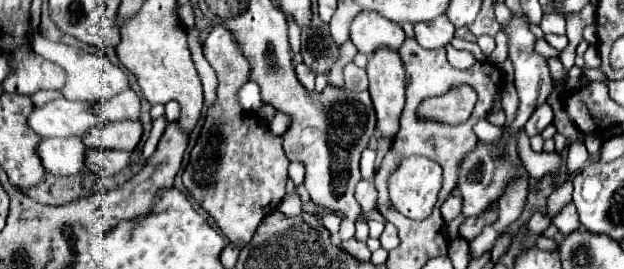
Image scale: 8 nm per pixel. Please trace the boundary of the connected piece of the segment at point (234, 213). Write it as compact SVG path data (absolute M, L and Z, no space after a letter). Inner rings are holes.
M213 25L203 43L203 55L217 73L219 99L207 111L201 137L191 151L189 165L183 171L183 185L193 195L193 199L215 219L217 227L229 241L245 245L249 243L261 219L273 213L273 209L277 209L285 197L287 169L291 161L281 149L281 139L271 137L267 127L263 127L255 115L245 113L235 99L239 87L249 79L249 63L225 27ZM207 177L209 181L213 177L215 183L209 183Z

